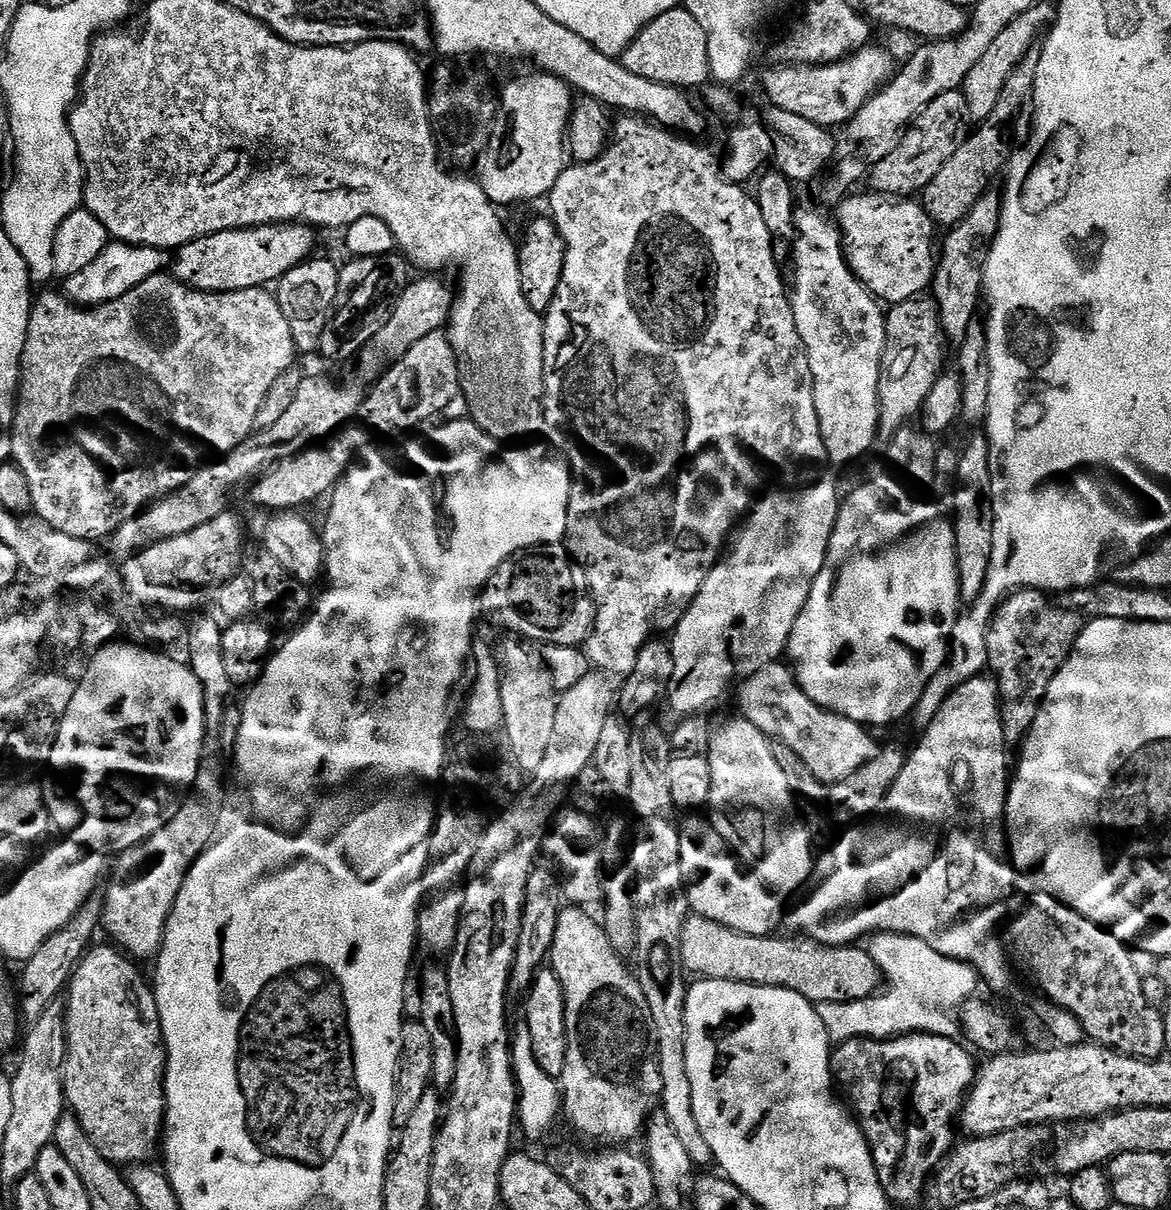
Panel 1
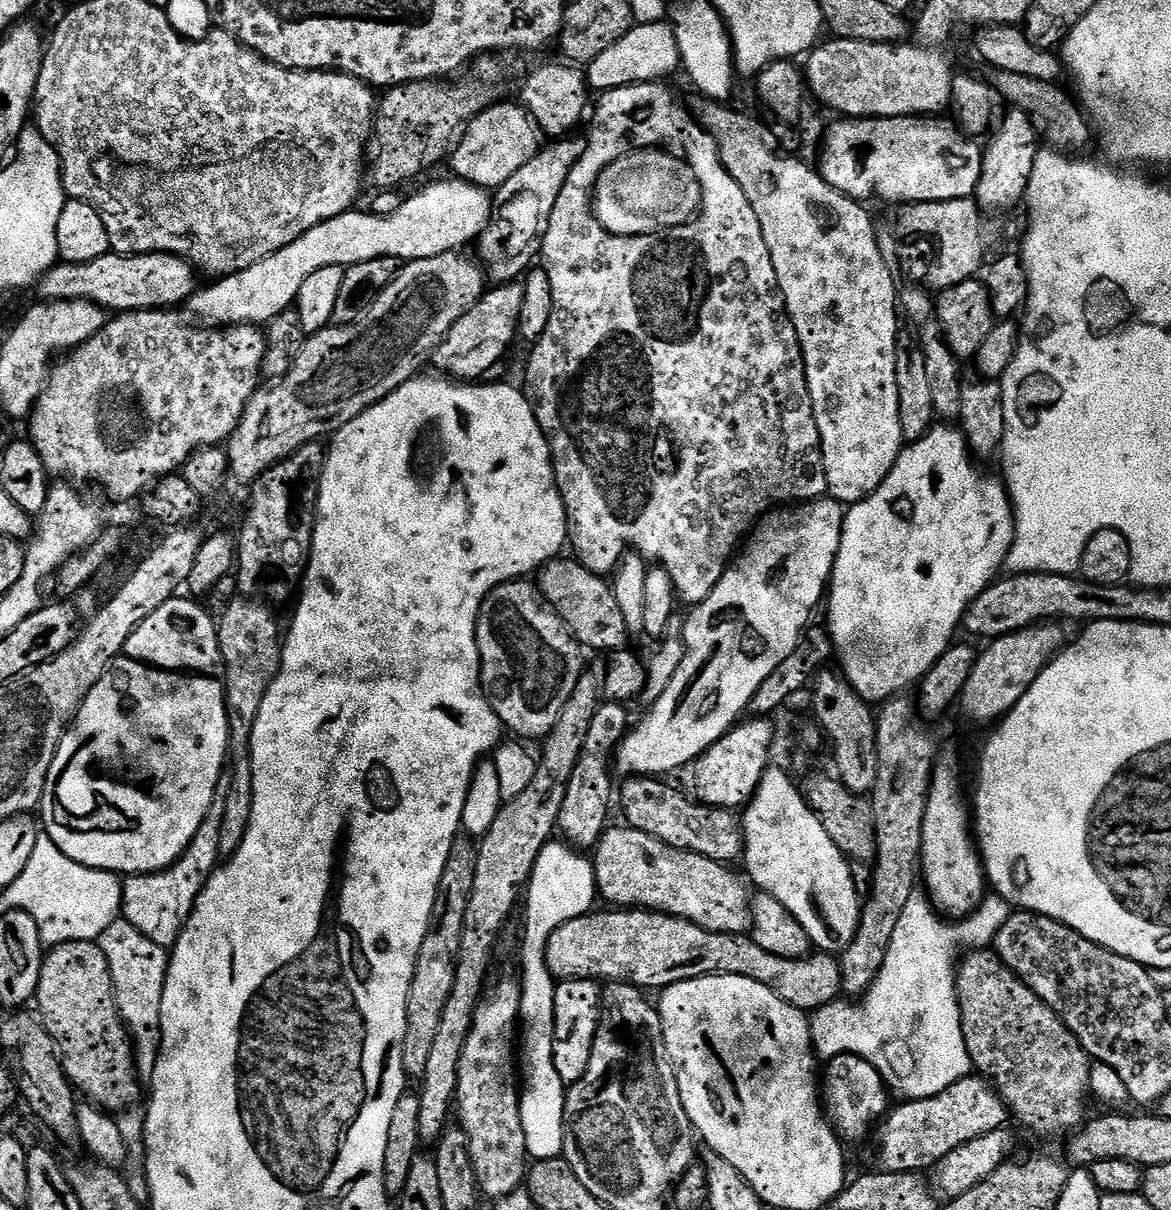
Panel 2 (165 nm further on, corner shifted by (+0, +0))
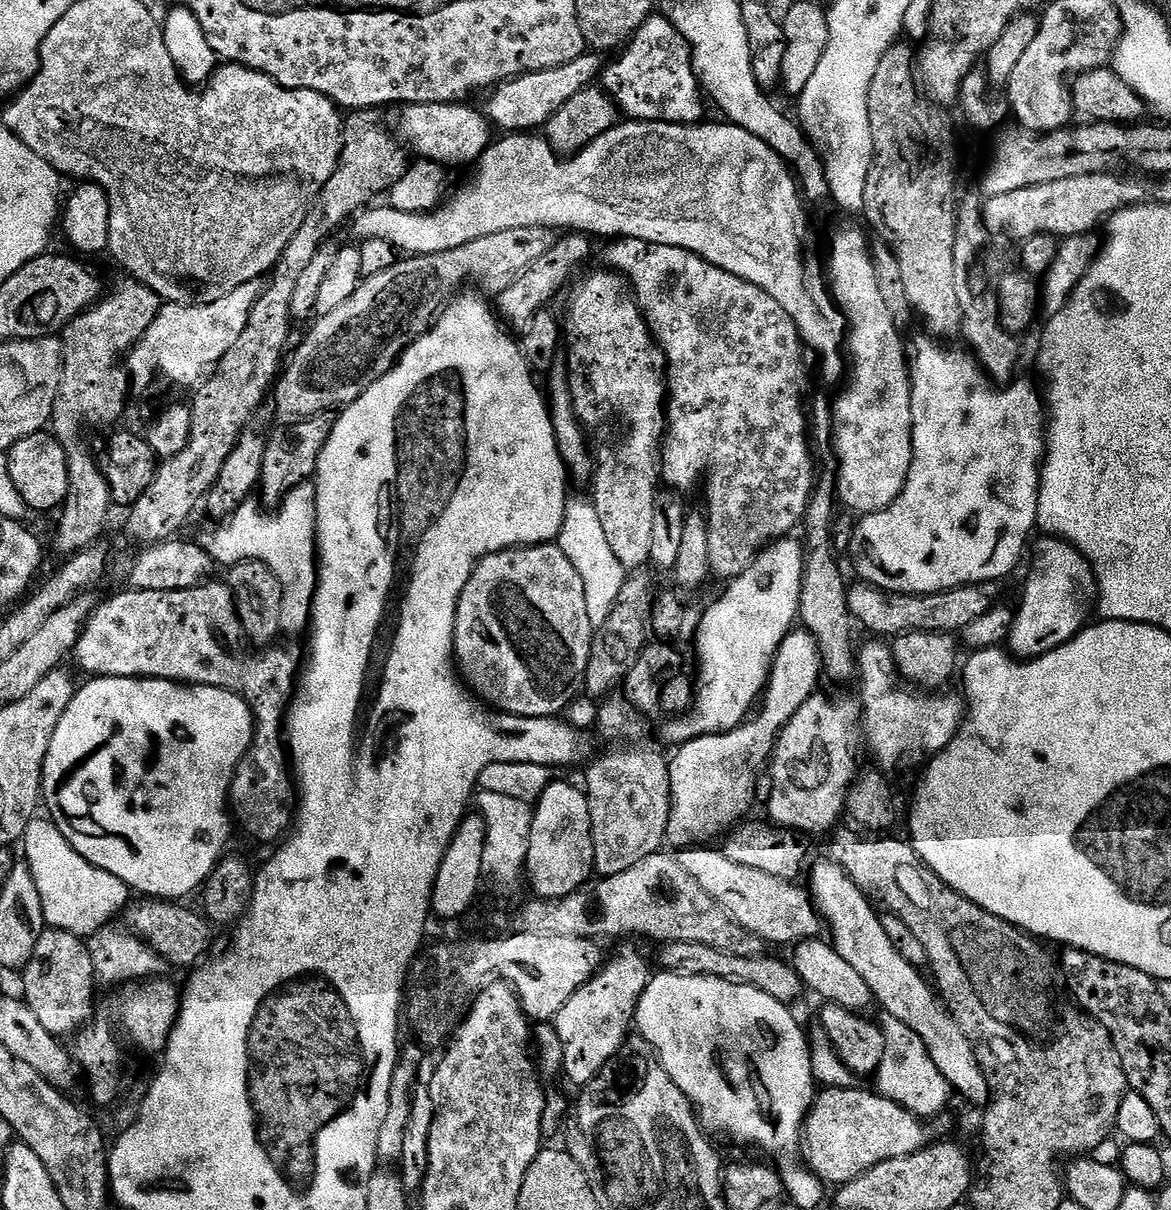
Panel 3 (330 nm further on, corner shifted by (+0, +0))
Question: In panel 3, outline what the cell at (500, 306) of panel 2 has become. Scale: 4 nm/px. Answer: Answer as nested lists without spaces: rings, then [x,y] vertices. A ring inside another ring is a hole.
[[[570,232],[563,235],[550,250],[542,254],[521,278],[506,291],[499,293],[499,315],[520,336],[531,335],[535,329],[534,318],[537,310],[542,309],[550,300],[554,299],[558,292],[567,284],[570,276],[578,266],[592,254],[593,241],[585,233]]]

